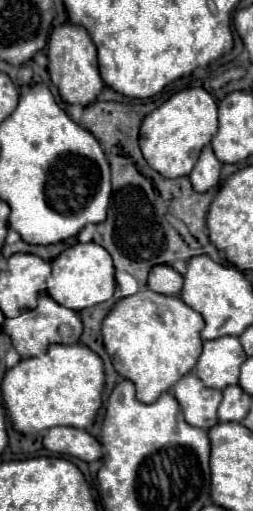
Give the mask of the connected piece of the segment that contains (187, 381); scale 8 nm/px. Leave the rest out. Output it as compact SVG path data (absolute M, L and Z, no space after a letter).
M194 372L182 376L174 388L172 388L176 400L180 402L180 408L184 412L184 418L190 426L198 426L204 430L210 430L214 424L218 424L218 404L222 400L222 392L214 388L206 388Z

